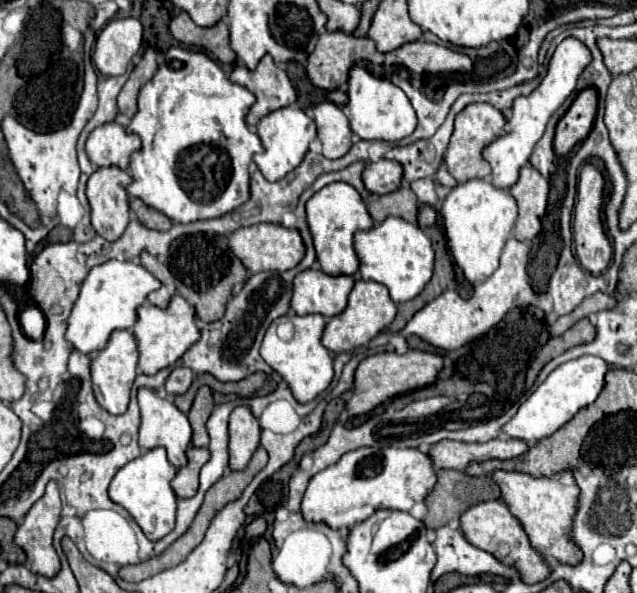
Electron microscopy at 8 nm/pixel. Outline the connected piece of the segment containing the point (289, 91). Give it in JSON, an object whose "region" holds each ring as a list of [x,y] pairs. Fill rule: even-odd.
{"region":[[[265,55],[255,71],[249,71],[247,67],[235,67],[229,75],[229,79],[237,85],[243,85],[249,89],[257,101],[249,109],[247,125],[251,131],[255,131],[257,121],[267,115],[269,111],[287,107],[295,103],[297,93],[281,65],[277,65],[269,55]]]}

